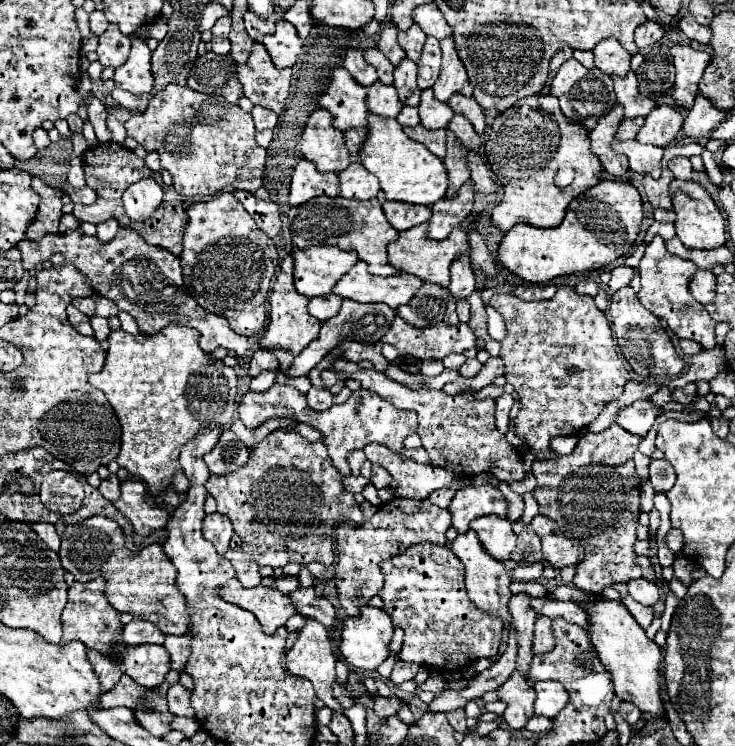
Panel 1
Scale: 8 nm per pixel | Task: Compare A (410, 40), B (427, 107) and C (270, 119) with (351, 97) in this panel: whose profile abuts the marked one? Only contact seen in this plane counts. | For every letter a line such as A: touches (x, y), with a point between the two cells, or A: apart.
A: apart
B: apart
C: apart

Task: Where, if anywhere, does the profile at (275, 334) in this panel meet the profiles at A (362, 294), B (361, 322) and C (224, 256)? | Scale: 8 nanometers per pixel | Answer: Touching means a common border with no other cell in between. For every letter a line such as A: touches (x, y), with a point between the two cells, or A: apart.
A: apart
B: touches (311, 341)
C: touches (271, 285)

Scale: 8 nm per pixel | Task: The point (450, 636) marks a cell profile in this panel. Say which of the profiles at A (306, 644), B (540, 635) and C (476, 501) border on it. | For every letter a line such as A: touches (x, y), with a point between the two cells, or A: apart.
A: apart
B: apart
C: apart

